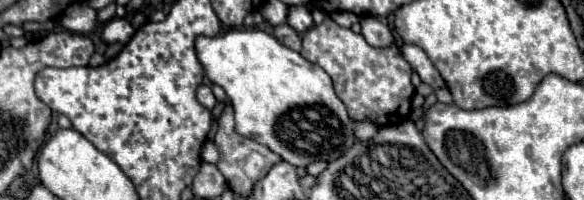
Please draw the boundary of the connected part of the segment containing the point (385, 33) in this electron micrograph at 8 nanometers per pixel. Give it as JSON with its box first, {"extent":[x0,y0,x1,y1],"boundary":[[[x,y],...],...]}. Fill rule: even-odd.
{"extent":[361,17,395,47],"boundary":[[[365,17],[365,21],[361,23],[361,35],[373,47],[391,47],[395,41],[391,29],[375,17]]]}

